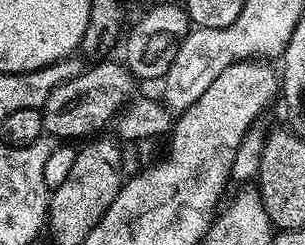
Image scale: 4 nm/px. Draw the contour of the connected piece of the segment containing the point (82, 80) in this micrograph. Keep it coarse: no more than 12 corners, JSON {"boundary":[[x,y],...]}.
{"boundary":[[98,61],[41,107],[58,141],[93,136],[131,102],[129,68]]}

